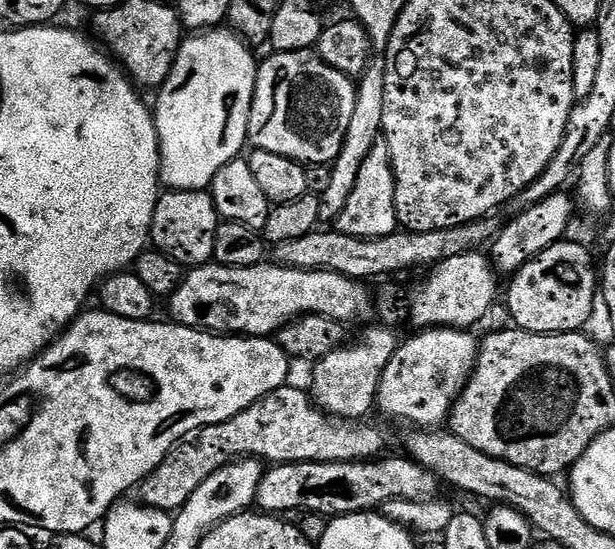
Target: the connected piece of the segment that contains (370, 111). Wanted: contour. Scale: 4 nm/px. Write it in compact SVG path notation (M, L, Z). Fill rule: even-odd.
M377 57L370 62L369 68L356 84L355 114L351 116L351 125L347 125L347 137L343 137L339 157L331 164L331 185L320 195L319 217L322 224L332 224L339 217L339 213L343 213L343 208L347 206L347 200L355 189L355 181L359 178L363 160L366 159L367 153L371 153L371 145L375 145L382 138L384 84L385 61L384 58Z

